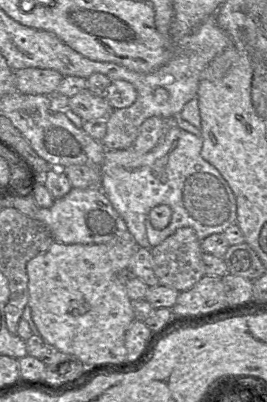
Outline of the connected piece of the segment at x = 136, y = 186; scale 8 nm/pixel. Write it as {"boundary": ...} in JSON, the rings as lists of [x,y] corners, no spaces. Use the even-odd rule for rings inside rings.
{"boundary":[[[173,127],[169,129],[165,133],[165,135],[163,135],[159,143],[151,151],[145,154],[139,154],[132,147],[127,148],[127,149],[122,149],[122,150],[105,150],[104,160],[100,168],[101,178],[102,178],[101,189],[110,200],[114,209],[118,212],[118,214],[125,221],[128,231],[134,237],[138,246],[151,250],[152,247],[159,245],[167,237],[172,235],[177,229],[182,228],[182,227],[191,227],[192,229],[194,229],[197,237],[199,238],[200,241],[202,241],[211,234],[224,233],[228,227],[237,223],[237,207],[236,207],[235,196],[231,188],[229,187],[228,183],[226,182],[226,180],[221,175],[221,173],[212,164],[210,164],[209,162],[207,162],[205,159],[202,158],[201,156],[202,146],[203,146],[203,139],[201,136],[196,136],[178,127]],[[160,204],[168,205],[172,209],[172,218],[167,227],[165,227],[162,230],[157,230],[152,226],[151,222],[149,221],[148,214],[153,207]]]}

